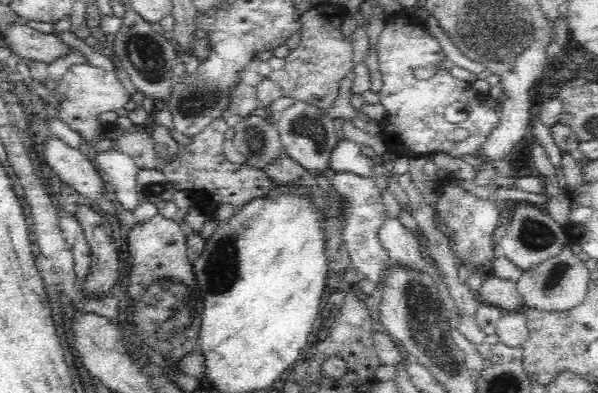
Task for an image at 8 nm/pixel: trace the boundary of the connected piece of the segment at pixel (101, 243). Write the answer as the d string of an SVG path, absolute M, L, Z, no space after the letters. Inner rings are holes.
M74 202L71 213L81 224L86 240L90 246L91 267L90 273L84 278L82 288L86 293L98 295L110 294L110 289L117 284L120 274L118 248L112 237L110 218L94 211L90 205Z

